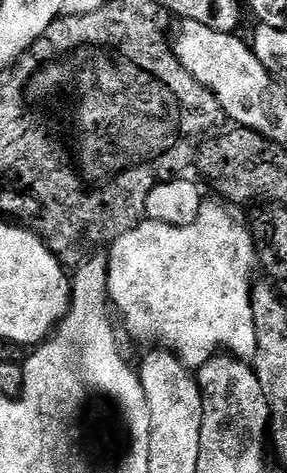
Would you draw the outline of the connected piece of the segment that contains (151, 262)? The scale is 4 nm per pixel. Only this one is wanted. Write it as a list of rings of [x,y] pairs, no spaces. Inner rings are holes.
[[[202,202],[199,209],[199,217],[195,217],[195,221],[191,221],[191,225],[183,225],[176,227],[175,225],[163,225],[156,223],[154,219],[145,219],[132,227],[127,233],[123,233],[118,239],[114,239],[107,247],[107,258],[109,268],[107,269],[107,277],[105,278],[106,289],[109,291],[109,302],[112,310],[121,314],[121,319],[125,322],[125,331],[133,339],[138,339],[141,343],[149,343],[145,345],[160,345],[164,350],[172,353],[186,368],[200,369],[208,359],[214,355],[225,352],[234,357],[252,356],[255,349],[255,333],[253,318],[251,317],[251,301],[249,293],[251,284],[254,282],[253,267],[258,266],[259,256],[257,248],[253,245],[253,237],[249,234],[248,226],[236,223],[223,208],[220,202],[209,203]]]

